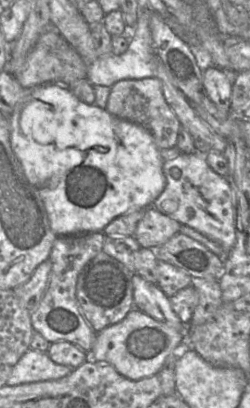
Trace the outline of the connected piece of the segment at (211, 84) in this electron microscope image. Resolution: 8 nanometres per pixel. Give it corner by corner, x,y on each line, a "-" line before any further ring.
216,66
203,70
203,91
222,112
231,112
230,102
234,76

